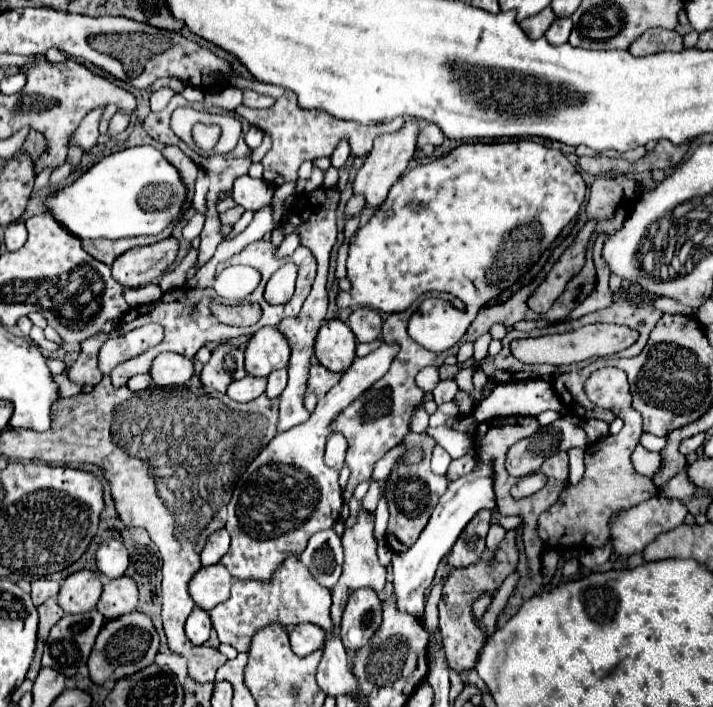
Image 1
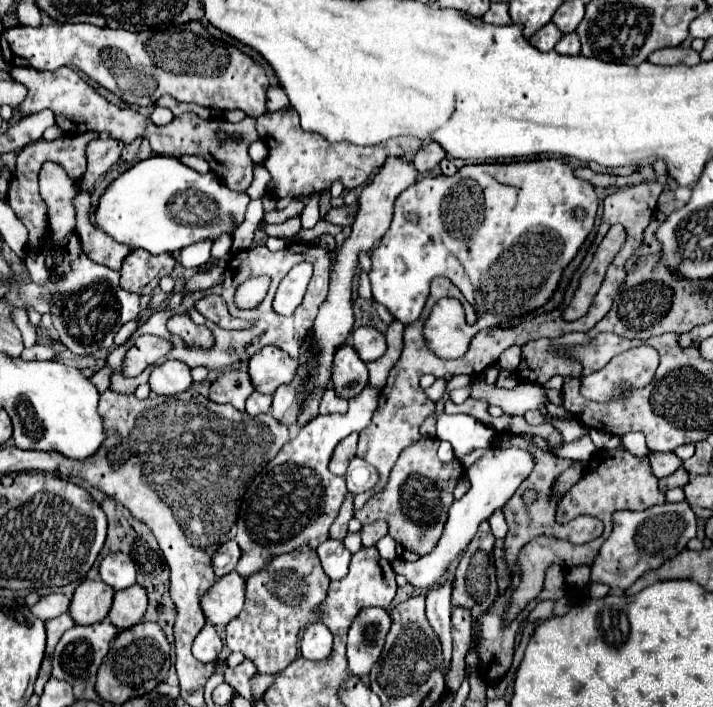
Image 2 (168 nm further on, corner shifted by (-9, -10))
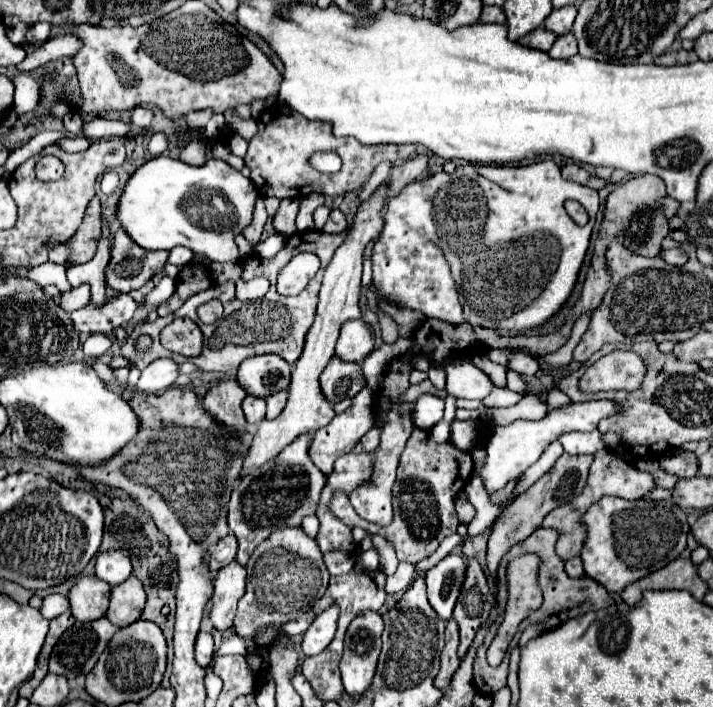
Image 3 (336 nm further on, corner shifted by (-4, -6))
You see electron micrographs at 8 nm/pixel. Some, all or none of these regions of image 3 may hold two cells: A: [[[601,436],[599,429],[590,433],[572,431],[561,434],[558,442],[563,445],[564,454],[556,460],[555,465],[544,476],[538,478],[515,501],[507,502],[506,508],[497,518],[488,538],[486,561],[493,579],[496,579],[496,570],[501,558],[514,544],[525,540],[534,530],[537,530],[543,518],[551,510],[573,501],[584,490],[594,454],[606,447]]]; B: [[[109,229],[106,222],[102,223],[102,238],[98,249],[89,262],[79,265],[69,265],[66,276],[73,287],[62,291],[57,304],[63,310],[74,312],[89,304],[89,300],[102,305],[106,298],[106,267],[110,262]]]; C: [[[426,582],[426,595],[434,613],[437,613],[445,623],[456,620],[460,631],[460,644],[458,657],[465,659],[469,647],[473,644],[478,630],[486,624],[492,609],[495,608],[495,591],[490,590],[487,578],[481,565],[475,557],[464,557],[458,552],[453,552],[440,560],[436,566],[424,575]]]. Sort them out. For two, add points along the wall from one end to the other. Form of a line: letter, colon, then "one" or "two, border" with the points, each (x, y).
A: two, border (564, 452), (579, 454), (593, 455)
B: two, border (73, 286), (86, 283), (89, 286), (89, 296), (91, 298)
C: two, border (465, 558), (463, 579), (452, 609), (452, 618)

